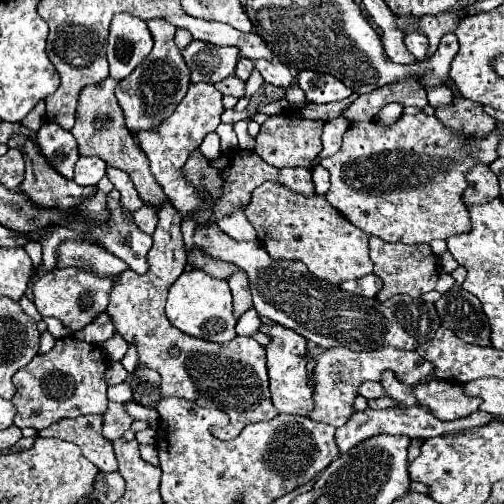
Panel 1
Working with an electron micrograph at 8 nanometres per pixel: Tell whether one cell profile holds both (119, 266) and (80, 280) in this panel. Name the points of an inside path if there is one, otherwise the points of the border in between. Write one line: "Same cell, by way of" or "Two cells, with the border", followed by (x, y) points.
Two cells, with the border (56, 268), (62, 269), (63, 267), (75, 266), (76, 268), (82, 268), (82, 270), (94, 273), (99, 277), (117, 279)

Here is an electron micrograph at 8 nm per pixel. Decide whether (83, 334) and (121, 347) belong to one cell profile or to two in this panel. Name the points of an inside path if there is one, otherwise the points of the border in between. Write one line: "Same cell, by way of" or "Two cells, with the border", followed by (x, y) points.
Two cells, with the border (100, 346), (101, 343), (104, 343), (106, 340), (110, 339), (116, 333), (116, 331)

